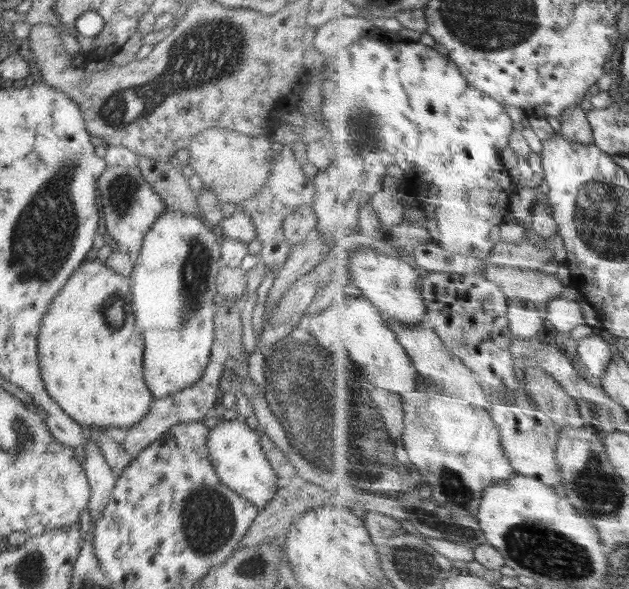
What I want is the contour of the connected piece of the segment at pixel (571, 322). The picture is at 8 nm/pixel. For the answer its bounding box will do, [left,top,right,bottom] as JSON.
[544,296,593,342]

